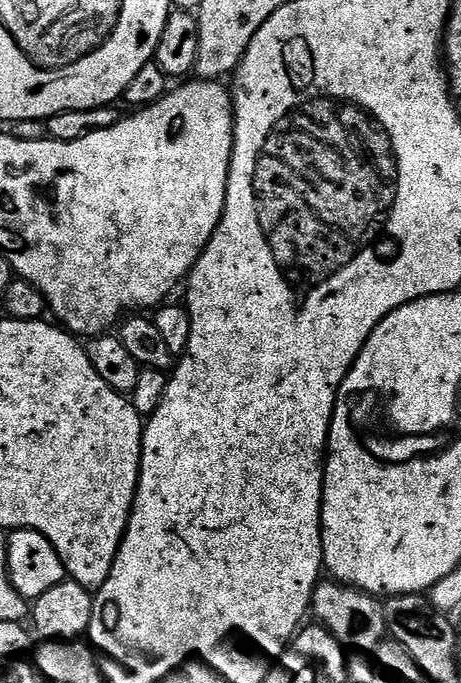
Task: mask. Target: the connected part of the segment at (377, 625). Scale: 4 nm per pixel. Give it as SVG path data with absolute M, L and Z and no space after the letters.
M331 578L316 585L310 612L315 623L321 628L327 628L339 644L357 653L375 653L376 647L388 636L383 603L367 590L342 584Z

